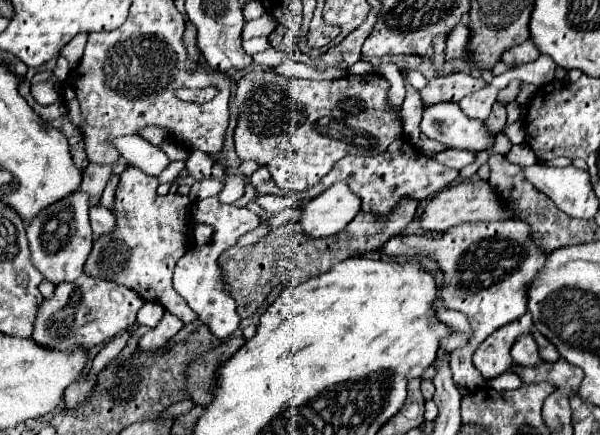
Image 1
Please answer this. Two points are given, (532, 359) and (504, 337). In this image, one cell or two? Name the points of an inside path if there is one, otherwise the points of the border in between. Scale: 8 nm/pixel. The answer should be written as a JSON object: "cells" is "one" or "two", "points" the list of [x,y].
{"cells":"two","points":[[514,365],[513,359],[510,355],[512,345],[514,345],[514,341],[520,335],[526,334],[527,332],[532,333]]}

